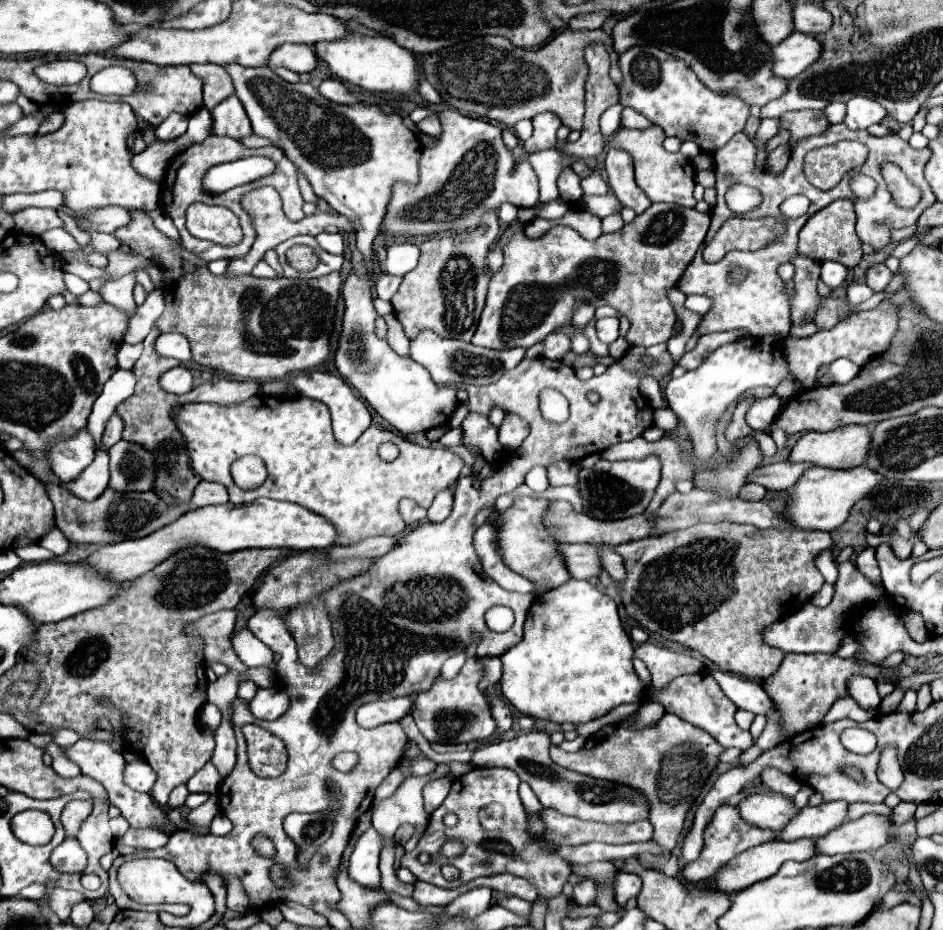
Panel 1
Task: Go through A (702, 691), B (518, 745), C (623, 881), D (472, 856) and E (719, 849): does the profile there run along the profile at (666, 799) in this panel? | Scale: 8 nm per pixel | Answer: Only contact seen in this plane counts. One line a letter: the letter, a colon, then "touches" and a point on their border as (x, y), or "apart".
A: touches (697, 727)
B: touches (600, 779)
C: apart
D: touches (652, 827)
E: apart

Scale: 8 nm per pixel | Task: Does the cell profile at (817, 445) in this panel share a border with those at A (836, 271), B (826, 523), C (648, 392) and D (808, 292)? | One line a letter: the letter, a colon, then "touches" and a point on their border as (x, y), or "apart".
A: apart
B: touches (836, 468)
C: apart
D: apart

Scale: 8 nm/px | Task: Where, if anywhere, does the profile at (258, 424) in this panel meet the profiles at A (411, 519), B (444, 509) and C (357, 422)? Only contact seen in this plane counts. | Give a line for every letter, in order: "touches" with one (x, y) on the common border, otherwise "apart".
A: touches (420, 505)
B: touches (438, 493)
C: touches (331, 421)

